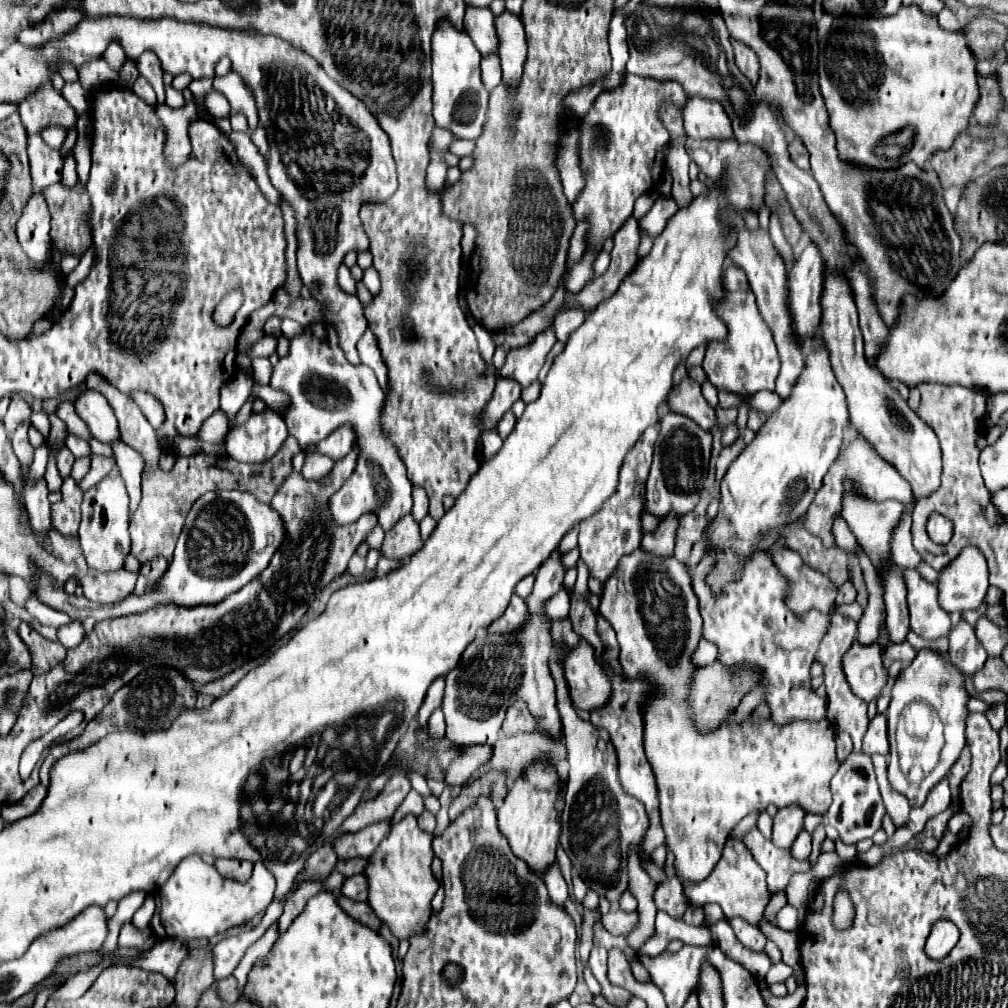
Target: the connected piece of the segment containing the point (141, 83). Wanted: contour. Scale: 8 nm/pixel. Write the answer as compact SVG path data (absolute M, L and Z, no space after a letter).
M140 75L137 78L132 89L139 97L141 97L147 103L152 105L155 105L157 103L156 95L153 91L153 88L143 76Z

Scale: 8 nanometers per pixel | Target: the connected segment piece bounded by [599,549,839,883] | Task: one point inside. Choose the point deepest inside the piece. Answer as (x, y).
(706, 785)

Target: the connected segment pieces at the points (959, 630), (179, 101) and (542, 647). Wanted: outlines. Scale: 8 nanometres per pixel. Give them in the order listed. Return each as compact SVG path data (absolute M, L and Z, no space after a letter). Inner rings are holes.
M959 621L949 635L949 661L955 663L959 671L965 671L965 675L975 675L975 671L983 669L987 657L989 655L977 641L973 627L965 621Z
M169 85L169 87L165 87L165 91L167 91L167 105L169 105L171 109L179 109L179 107L183 107L183 105L185 105L181 91L173 89L171 85Z
M559 551L555 555L551 555L551 559L547 559L547 563L543 563L543 567L539 567L537 575L535 575L535 585L531 595L525 599L527 603L527 613L529 619L525 621L523 627L519 627L519 631L513 631L509 635L483 635L477 637L461 655L459 667L455 667L453 671L447 673L445 681L445 695L443 695L443 713L445 713L445 723L447 723L447 737L459 745L493 745L495 743L495 699L507 699L507 693L515 693L517 699L525 701L529 711L535 715L537 719L537 731L543 731L551 737L561 737L561 717L559 711L555 707L555 683L549 671L549 655L553 649L553 641L551 641L551 621L545 615L545 601L551 599L563 583L565 577L565 567L561 563L561 555ZM465 689L475 689L473 697L463 697Z

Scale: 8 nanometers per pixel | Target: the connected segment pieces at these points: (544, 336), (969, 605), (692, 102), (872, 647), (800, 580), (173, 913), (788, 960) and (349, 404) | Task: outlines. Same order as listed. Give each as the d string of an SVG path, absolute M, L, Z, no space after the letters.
M549 327L547 331L541 331L539 335L535 335L535 339L527 347L511 349L507 353L505 365L497 371L497 377L513 379L523 389L529 387L537 379L537 375L545 363L545 357L555 341L557 339L553 335L553 329Z
M965 547L943 571L939 579L939 603L943 609L977 611L985 601L989 581L987 563L977 547Z
M689 97L683 109L683 127L691 139L731 139L733 129L721 103Z
M855 641L843 655L843 671L851 691L865 703L873 701L887 685L887 671L883 667L883 653L879 643L861 645Z
M789 549L767 551L779 573L785 575L791 583L785 595L787 607L795 611L795 615L805 615L811 609L821 613L831 613L837 597L837 587L829 577L811 569L803 563L803 559Z
M189 855L171 873L161 887L161 909L157 909L159 921L165 929L165 937L175 937L189 943L193 939L209 939L231 927L239 927L259 911L267 909L273 901L275 879L263 863L253 865L253 873L247 881L235 881L219 875L219 871L201 861L199 855Z
M765 921L759 923L759 929L769 941L773 941L779 947L779 951L781 951L781 955L785 959L785 965L791 965L795 975L803 975L801 961L799 961L799 939L797 939L797 933L789 933L789 931L783 931L779 927L771 927Z
M323 323L309 325L289 339L289 353L281 359L279 369L271 373L271 387L287 391L291 403L283 411L287 431L297 439L301 451L323 439L323 425L353 423L357 431L357 445L361 449L361 463L347 483L331 497L331 513L340 525L353 523L363 513L377 513L379 525L389 531L403 515L411 513L411 481L395 445L379 427L383 415L383 389L367 365L351 365L337 343L337 335Z

